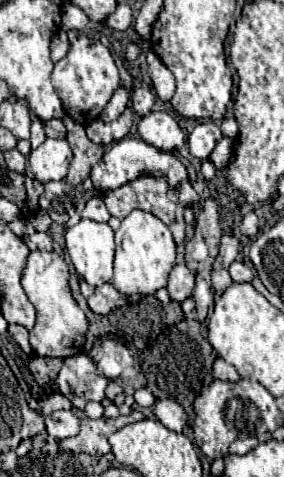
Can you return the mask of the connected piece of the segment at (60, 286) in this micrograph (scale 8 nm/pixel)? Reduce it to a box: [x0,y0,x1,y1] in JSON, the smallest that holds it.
[22,250,88,358]

